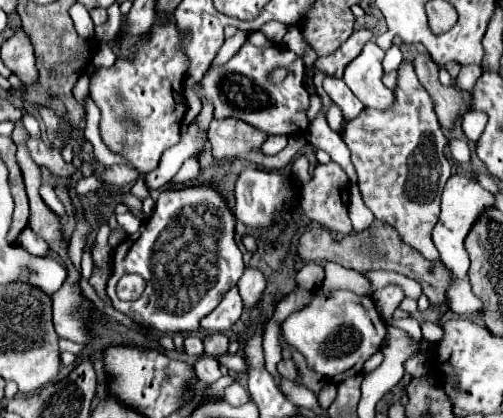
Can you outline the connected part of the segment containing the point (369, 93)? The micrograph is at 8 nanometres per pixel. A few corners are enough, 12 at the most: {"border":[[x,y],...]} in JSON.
{"border":[[370,41],[344,71],[364,107],[386,109],[384,51]]}

